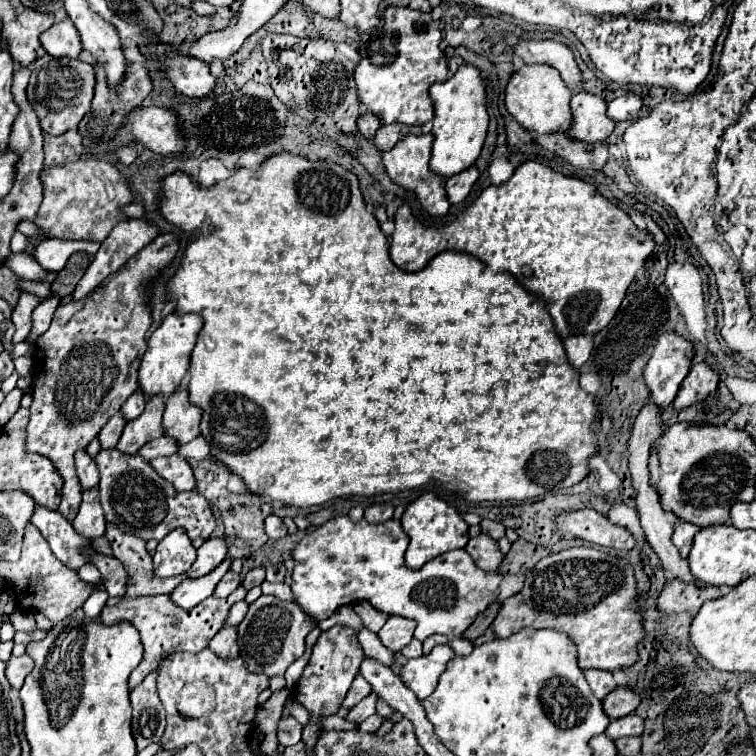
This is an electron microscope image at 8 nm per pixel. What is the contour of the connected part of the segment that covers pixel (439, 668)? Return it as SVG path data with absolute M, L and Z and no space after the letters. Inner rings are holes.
M448 644L434 646L430 654L408 660L400 670L400 678L422 700L436 688L438 678L446 670L446 662L452 656L454 652Z

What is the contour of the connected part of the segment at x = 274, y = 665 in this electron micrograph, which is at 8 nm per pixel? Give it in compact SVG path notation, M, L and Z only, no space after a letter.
M262 594L250 604L246 618L238 626L238 646L246 668L254 674L266 674L268 678L284 676L286 668L304 654L304 638L314 626L316 624L312 624L296 604Z

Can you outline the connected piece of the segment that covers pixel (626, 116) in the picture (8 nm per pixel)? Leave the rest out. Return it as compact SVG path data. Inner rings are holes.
M626 94L620 96L616 100L612 100L608 104L608 118L612 118L614 122L622 122L622 120L636 120L638 112L642 108L642 100L636 94Z

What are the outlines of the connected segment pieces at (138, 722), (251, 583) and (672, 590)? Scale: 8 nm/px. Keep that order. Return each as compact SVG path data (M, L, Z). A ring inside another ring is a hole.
M158 672L148 674L142 684L130 694L134 708L132 734L138 750L144 750L152 742L160 742L164 734L164 708L156 692L156 676Z
M252 568L252 570L244 576L242 586L244 586L246 590L250 590L250 588L254 588L254 586L260 586L262 582L264 582L264 568Z
M672 578L666 582L658 596L656 608L662 612L696 612L706 600L718 598L720 590L710 586L696 586L692 582L682 582L680 578Z

